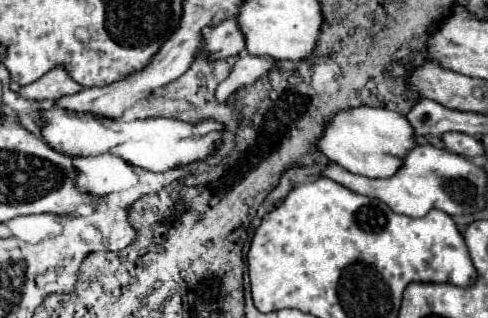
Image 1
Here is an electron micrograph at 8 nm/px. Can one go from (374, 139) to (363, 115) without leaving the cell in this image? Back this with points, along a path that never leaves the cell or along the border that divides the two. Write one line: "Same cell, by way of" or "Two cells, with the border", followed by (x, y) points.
Same cell, by way of (369, 127)

